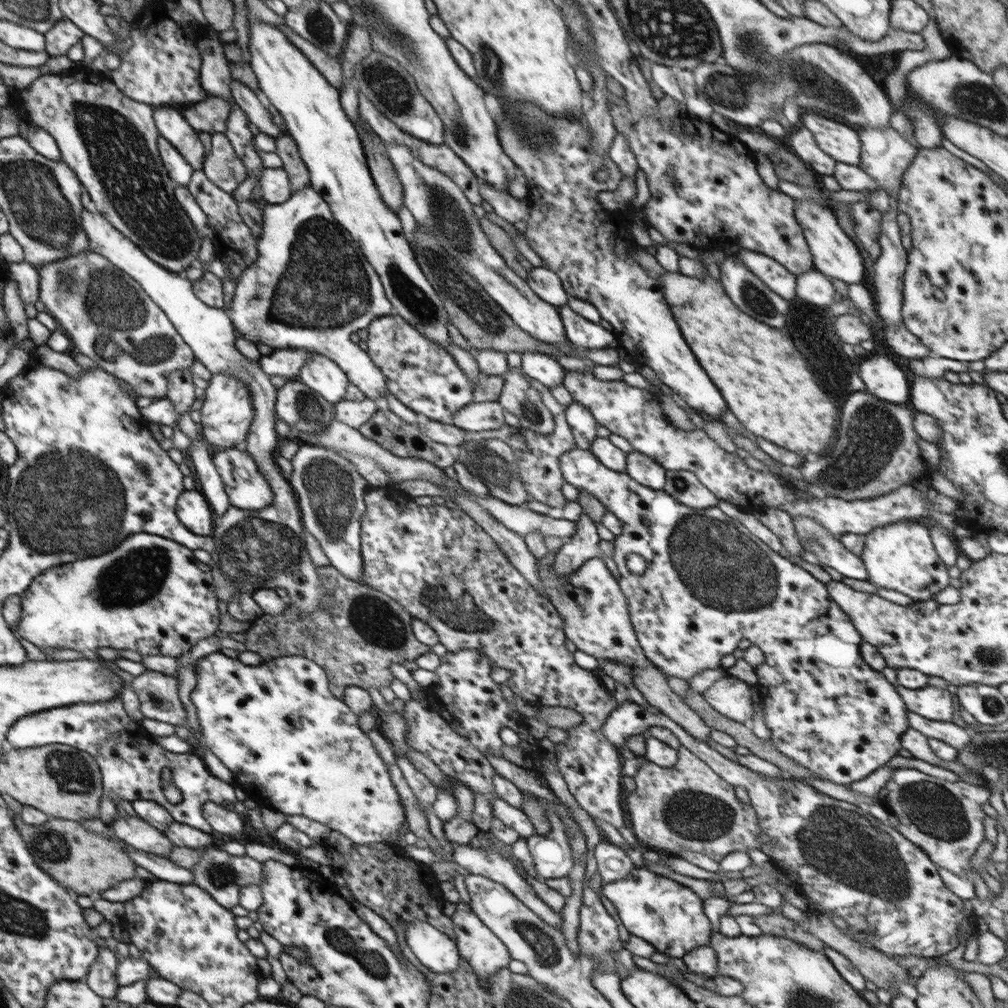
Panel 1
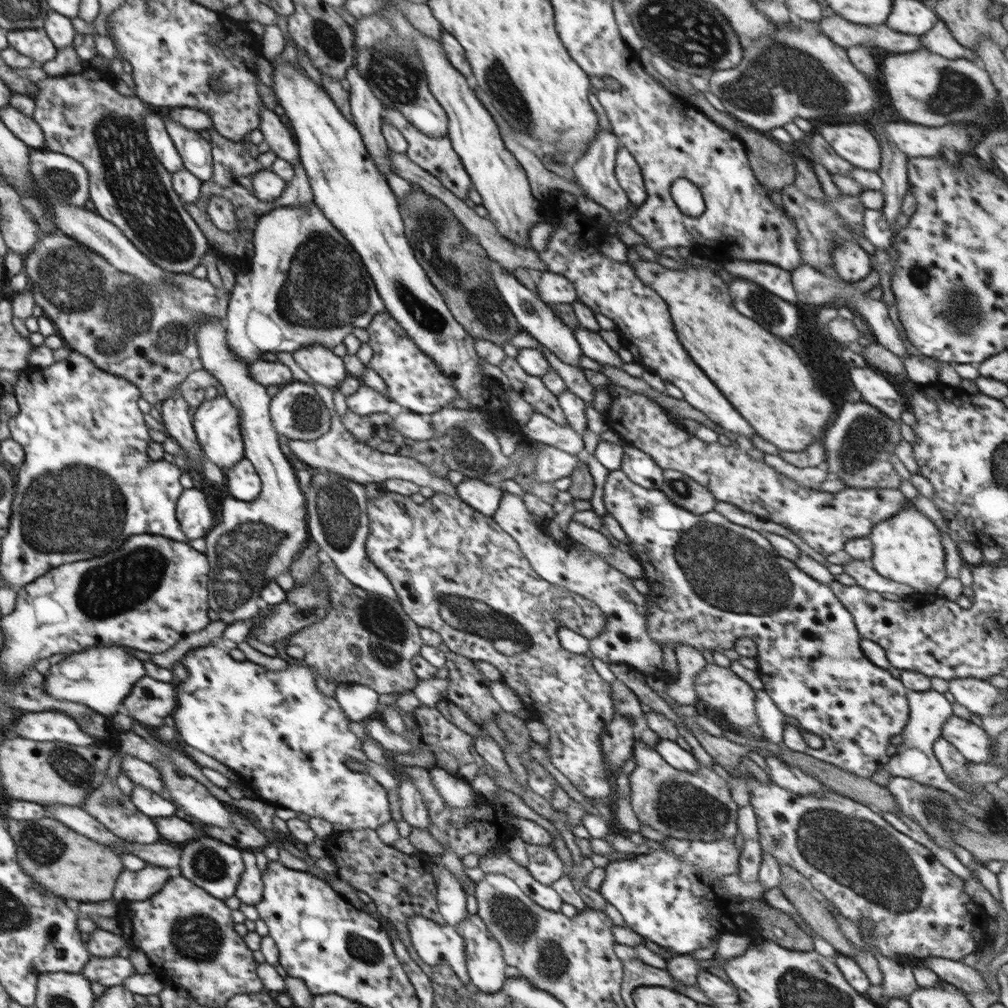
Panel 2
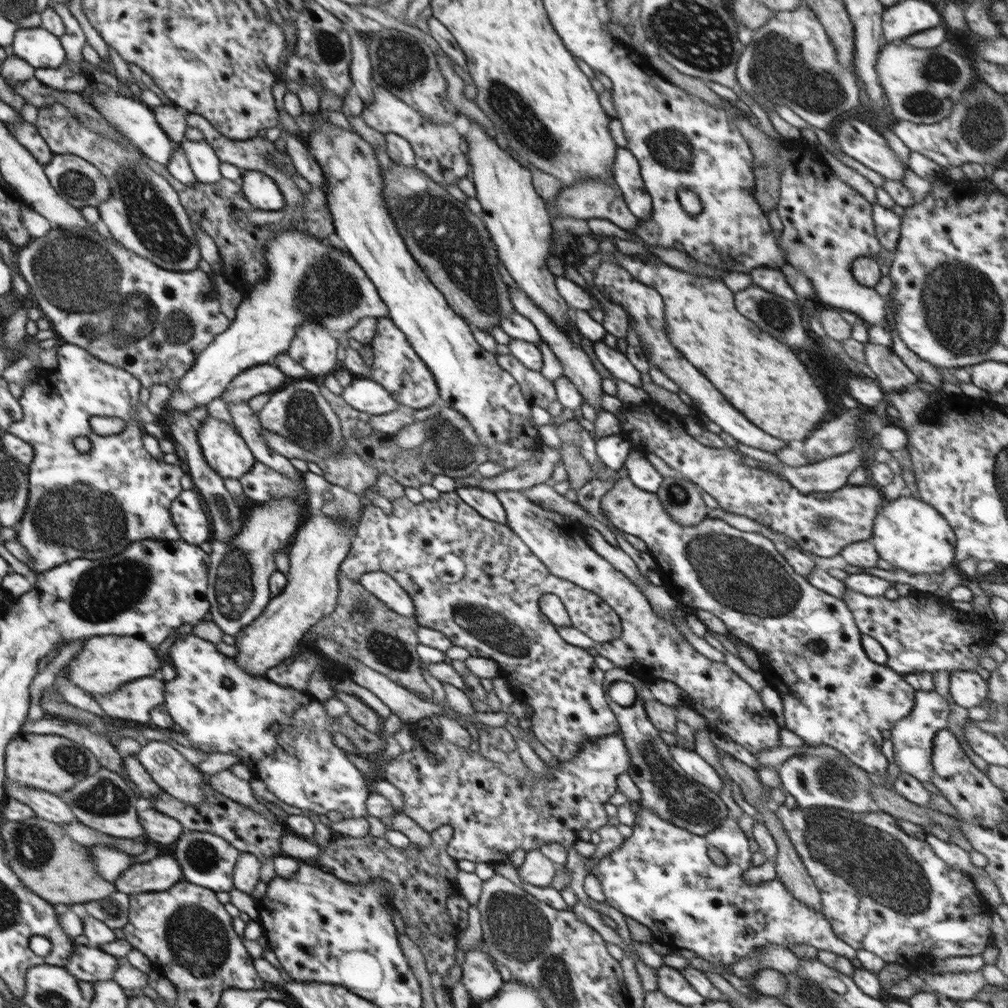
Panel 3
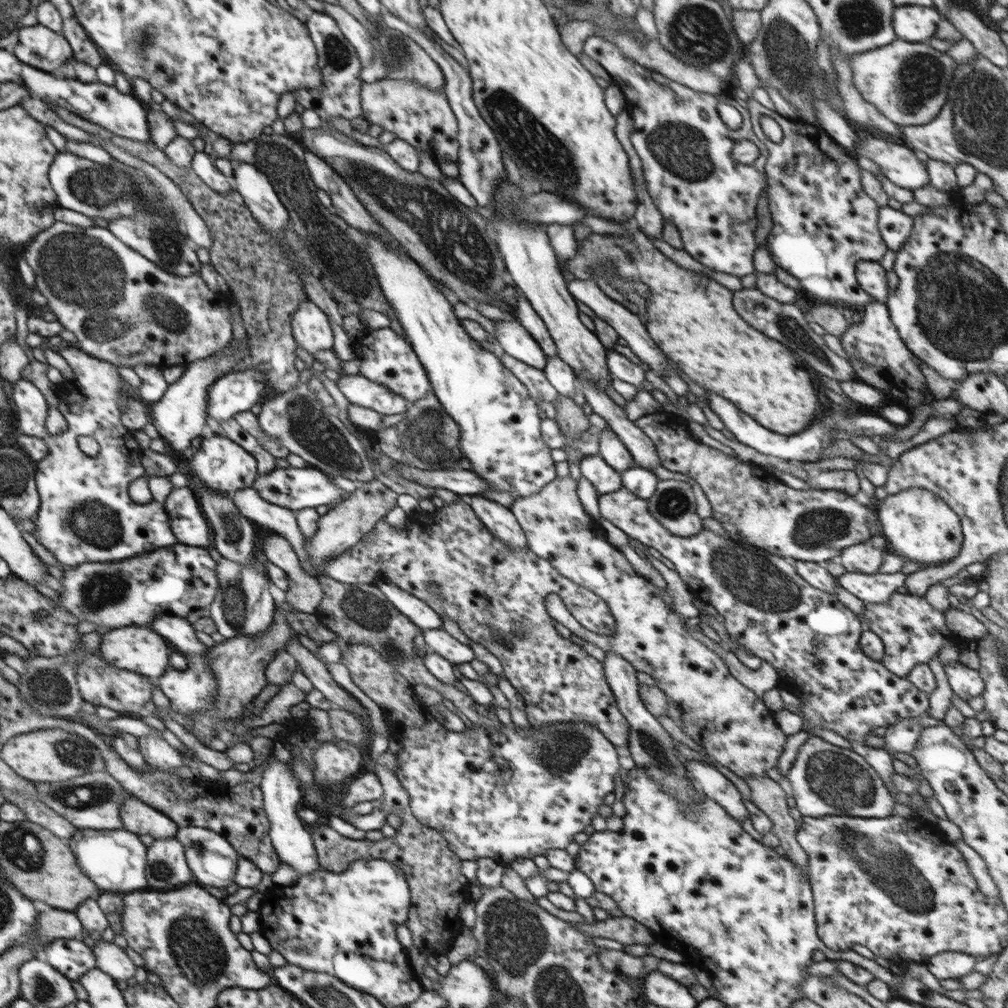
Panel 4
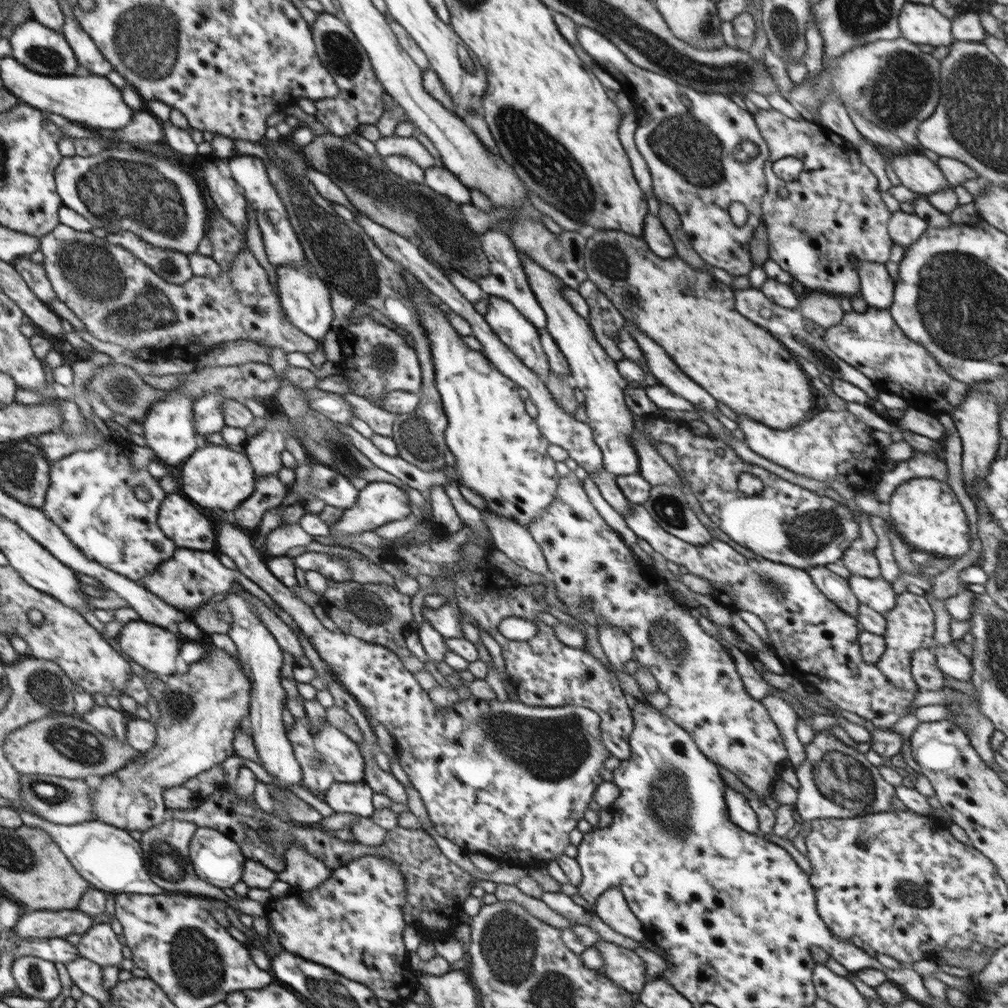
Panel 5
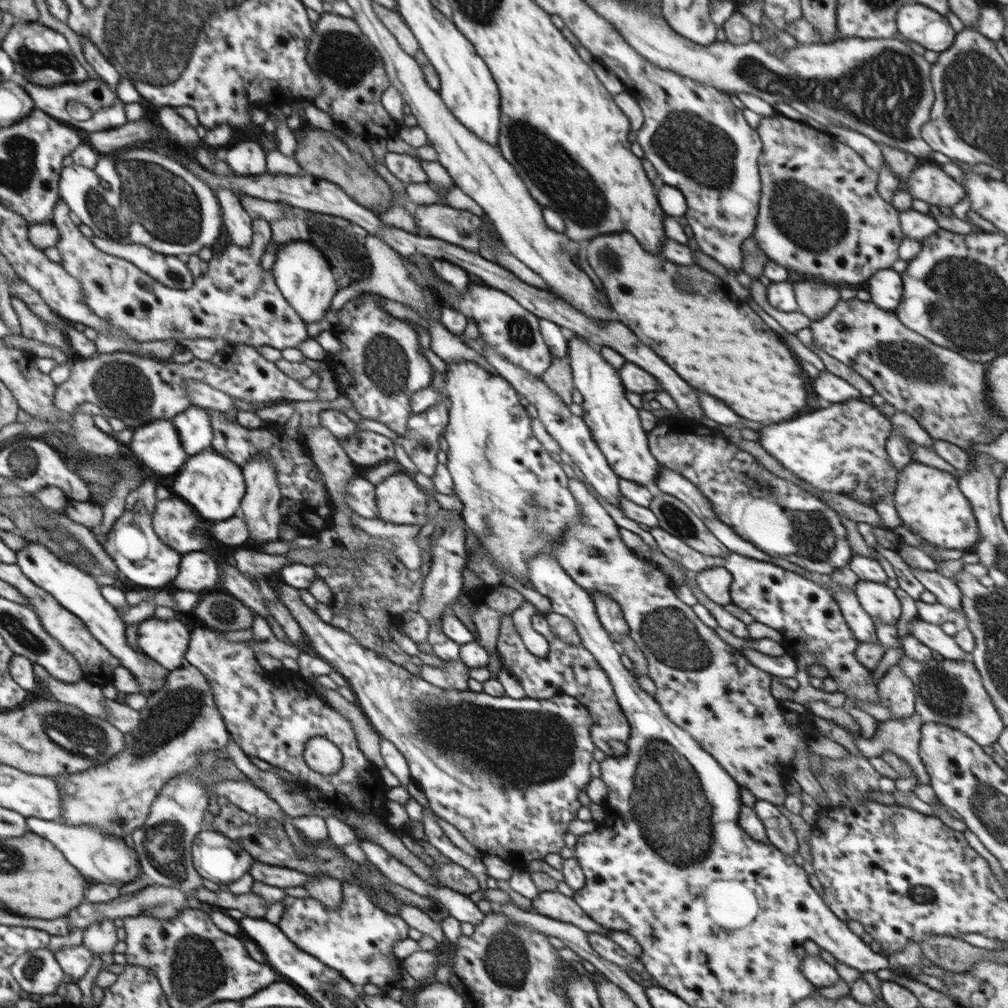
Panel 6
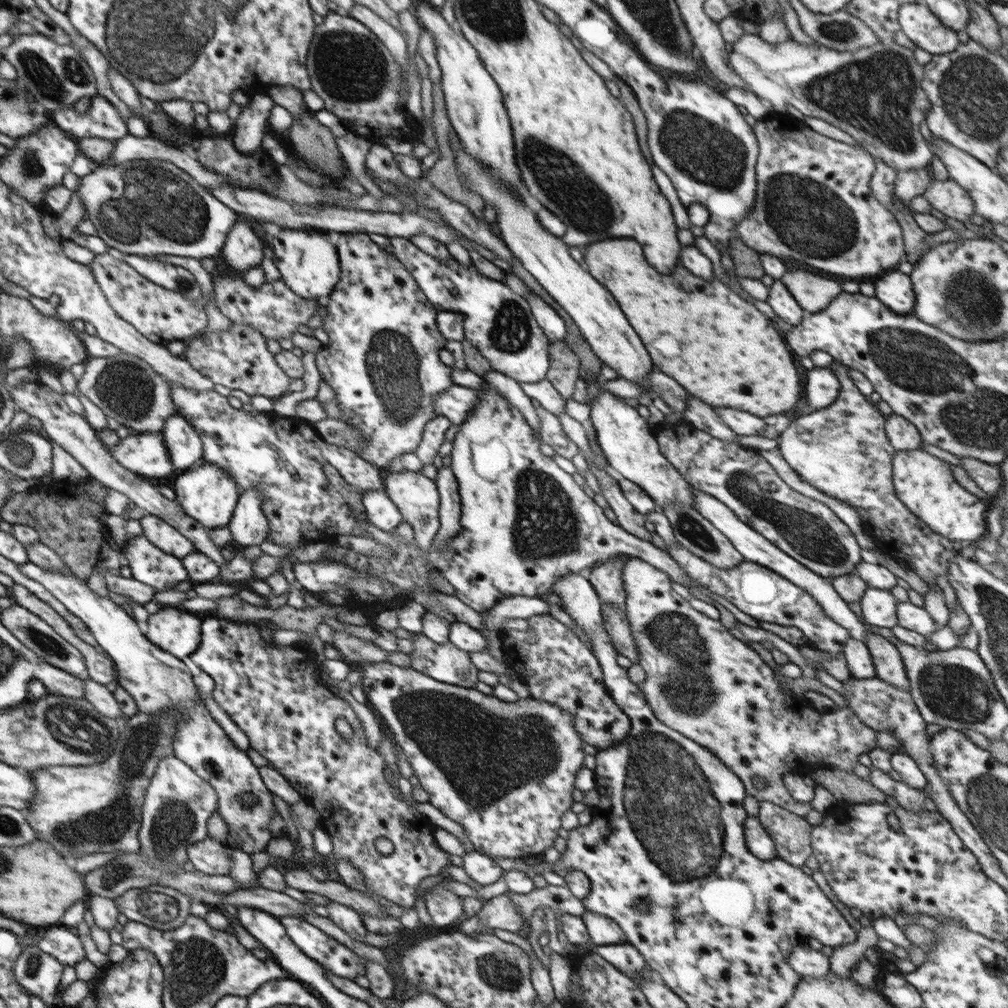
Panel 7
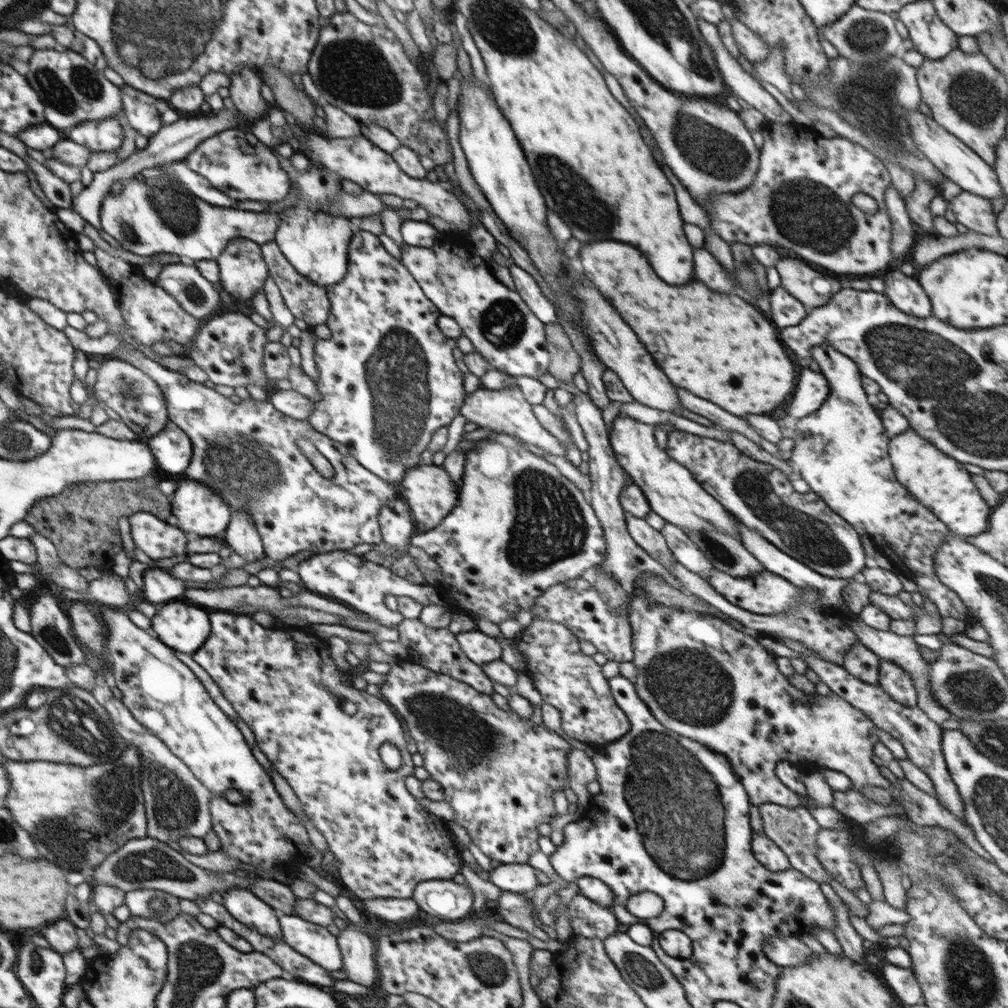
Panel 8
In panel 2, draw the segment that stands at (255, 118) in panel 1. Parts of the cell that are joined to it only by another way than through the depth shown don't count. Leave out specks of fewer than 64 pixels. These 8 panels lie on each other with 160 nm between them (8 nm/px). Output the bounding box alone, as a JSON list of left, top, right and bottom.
[259,106,301,164]

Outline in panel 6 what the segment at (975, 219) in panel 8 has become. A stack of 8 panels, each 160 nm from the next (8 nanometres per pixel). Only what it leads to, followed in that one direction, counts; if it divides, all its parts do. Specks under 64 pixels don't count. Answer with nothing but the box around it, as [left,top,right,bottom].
[903,163,967,208]

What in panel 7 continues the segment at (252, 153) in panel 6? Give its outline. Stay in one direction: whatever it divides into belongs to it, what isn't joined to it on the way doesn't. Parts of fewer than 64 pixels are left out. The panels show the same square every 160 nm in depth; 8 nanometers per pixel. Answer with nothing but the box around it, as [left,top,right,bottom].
[233,95,274,155]

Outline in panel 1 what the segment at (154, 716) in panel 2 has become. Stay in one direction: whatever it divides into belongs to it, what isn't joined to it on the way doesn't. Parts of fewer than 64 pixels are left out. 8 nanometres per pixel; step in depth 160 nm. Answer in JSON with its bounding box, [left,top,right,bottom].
[128,669,186,727]

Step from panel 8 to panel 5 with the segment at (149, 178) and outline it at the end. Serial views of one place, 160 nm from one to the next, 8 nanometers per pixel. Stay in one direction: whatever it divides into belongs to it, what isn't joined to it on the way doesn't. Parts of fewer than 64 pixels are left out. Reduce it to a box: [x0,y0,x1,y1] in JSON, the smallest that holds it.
[55,148,209,254]

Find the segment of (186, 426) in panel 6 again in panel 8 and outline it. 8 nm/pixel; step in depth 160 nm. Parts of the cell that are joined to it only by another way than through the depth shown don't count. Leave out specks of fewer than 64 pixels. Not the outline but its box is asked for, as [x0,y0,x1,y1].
[147,421,192,474]

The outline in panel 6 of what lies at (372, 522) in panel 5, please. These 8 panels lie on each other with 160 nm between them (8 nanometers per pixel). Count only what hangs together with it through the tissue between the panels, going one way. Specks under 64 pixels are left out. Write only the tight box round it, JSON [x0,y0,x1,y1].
[376,473,429,525]

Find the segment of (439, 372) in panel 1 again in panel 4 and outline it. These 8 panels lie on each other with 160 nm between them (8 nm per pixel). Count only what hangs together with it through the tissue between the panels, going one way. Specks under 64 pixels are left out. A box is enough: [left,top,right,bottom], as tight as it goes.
[352,327,432,403]

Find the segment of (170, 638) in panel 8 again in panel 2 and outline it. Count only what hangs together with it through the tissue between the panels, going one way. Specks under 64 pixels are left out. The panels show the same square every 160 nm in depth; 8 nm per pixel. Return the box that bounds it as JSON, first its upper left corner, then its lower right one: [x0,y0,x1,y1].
[45,645,145,716]

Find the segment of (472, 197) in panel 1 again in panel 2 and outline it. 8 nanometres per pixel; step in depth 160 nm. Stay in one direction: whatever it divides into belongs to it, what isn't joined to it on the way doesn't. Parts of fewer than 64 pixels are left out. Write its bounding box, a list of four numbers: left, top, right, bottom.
[382,108,472,198]

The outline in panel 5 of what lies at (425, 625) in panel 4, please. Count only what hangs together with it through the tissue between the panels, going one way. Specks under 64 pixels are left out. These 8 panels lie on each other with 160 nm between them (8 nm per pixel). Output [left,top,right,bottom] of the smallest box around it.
[422,597,464,638]

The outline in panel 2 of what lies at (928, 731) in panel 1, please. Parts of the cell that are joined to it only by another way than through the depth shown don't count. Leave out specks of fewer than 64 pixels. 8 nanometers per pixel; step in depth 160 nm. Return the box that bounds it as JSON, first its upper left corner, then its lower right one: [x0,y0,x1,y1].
[942,715,994,762]

